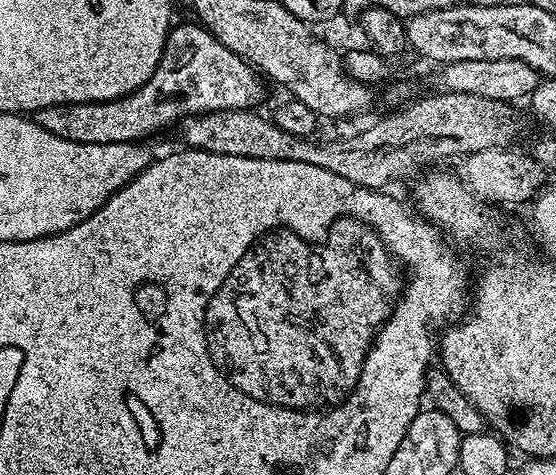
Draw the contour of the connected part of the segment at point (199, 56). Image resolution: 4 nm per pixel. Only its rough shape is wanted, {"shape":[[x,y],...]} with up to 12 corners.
{"shape":[[194,20],[140,89],[33,111],[80,144],[257,107],[263,75]]}

